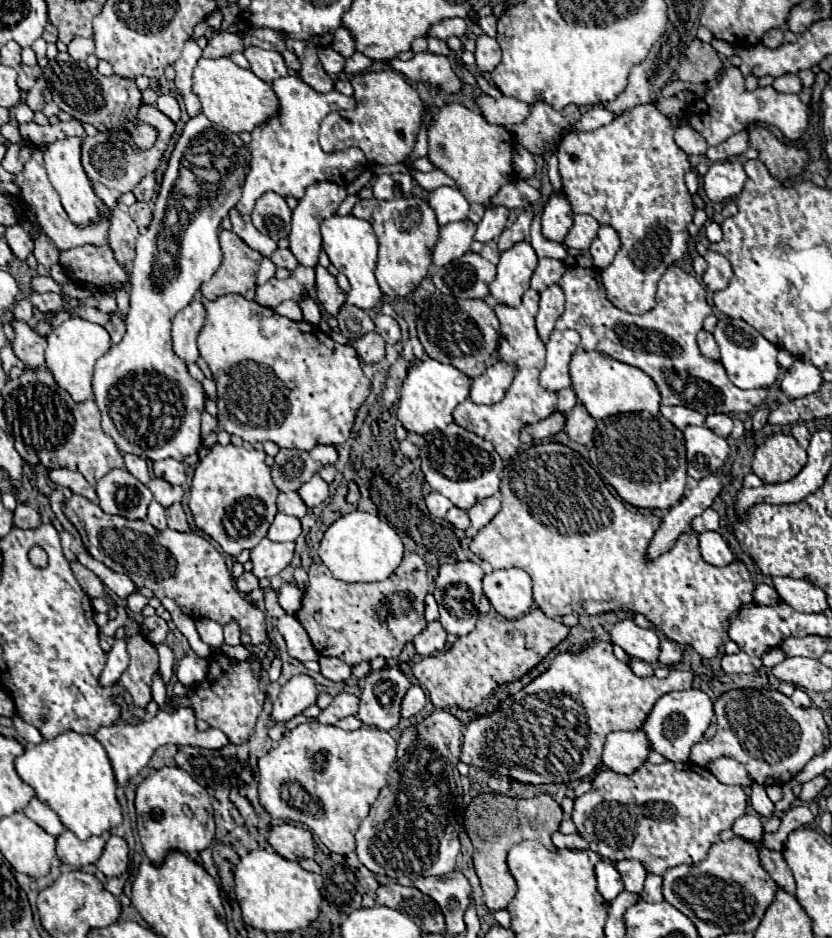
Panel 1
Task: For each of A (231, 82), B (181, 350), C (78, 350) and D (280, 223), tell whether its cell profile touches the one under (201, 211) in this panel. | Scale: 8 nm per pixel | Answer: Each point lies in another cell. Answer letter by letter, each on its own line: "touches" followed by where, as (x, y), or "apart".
A: touches (219, 125)
B: touches (170, 334)
C: touches (93, 370)
D: apart

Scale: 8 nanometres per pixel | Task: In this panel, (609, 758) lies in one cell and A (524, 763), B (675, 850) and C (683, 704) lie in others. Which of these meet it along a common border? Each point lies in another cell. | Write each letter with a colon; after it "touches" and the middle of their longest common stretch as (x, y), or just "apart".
A: touches (607, 736)
B: touches (624, 773)
C: touches (648, 739)

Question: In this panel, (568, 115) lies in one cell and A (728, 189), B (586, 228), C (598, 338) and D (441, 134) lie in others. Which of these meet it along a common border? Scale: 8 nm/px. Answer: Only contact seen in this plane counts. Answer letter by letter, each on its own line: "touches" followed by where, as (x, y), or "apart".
A: apart
B: apart
C: apart
D: touches (512, 136)

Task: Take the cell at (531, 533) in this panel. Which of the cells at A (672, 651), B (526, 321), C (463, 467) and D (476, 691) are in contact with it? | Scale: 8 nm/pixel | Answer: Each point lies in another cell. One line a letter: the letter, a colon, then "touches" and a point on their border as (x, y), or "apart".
A: touches (675, 641)
B: touches (513, 455)
C: touches (500, 479)
D: touches (547, 615)

